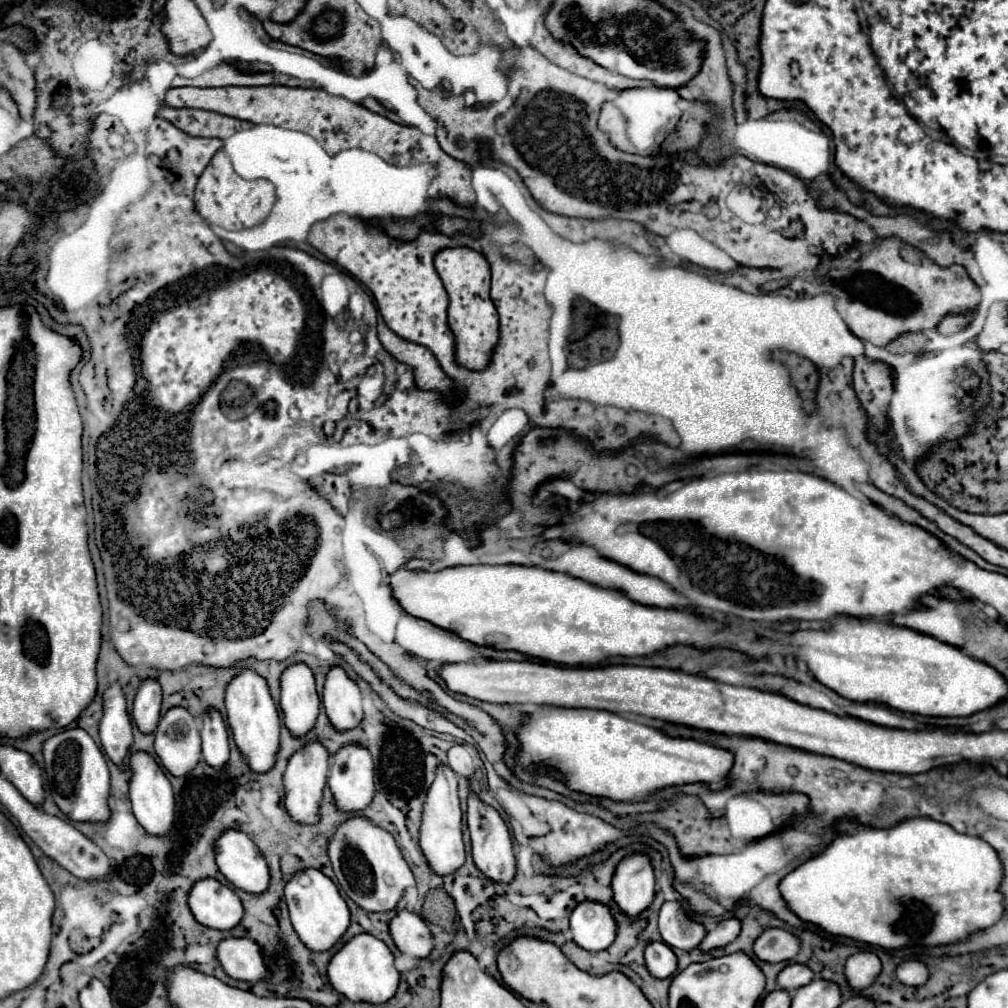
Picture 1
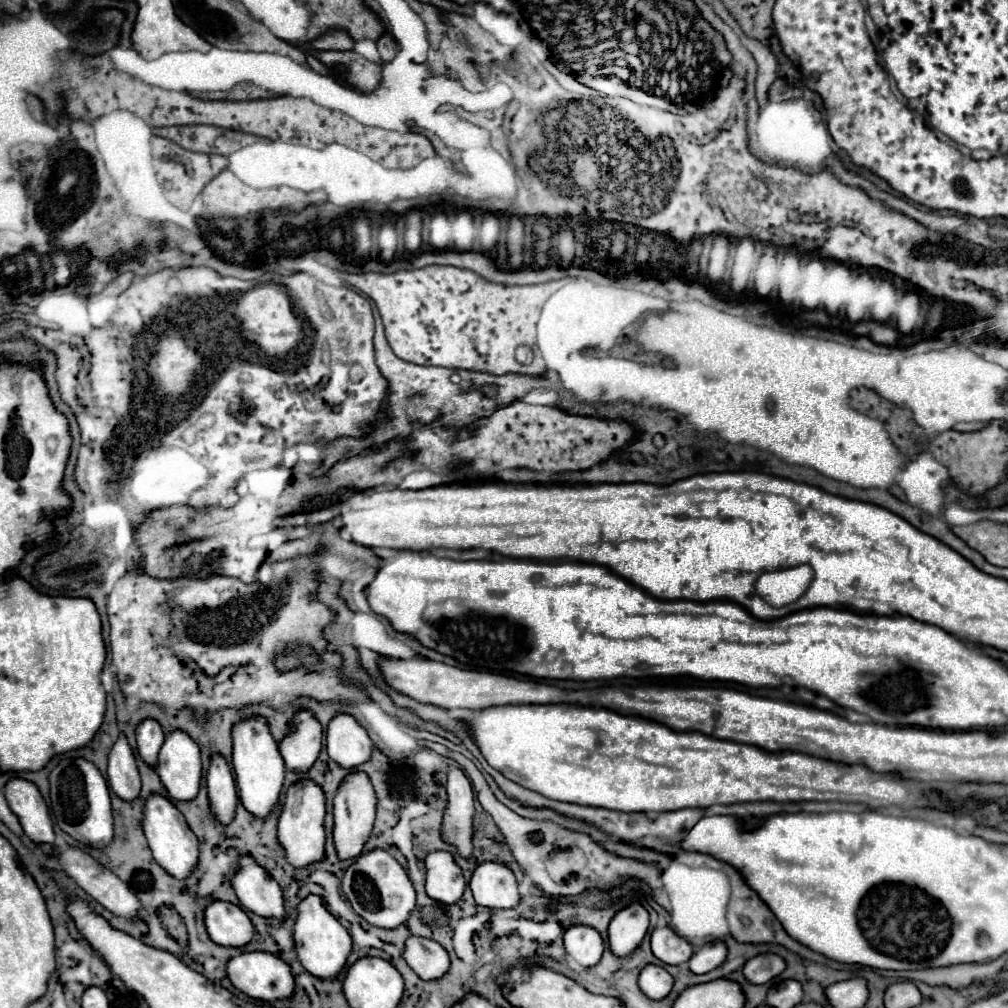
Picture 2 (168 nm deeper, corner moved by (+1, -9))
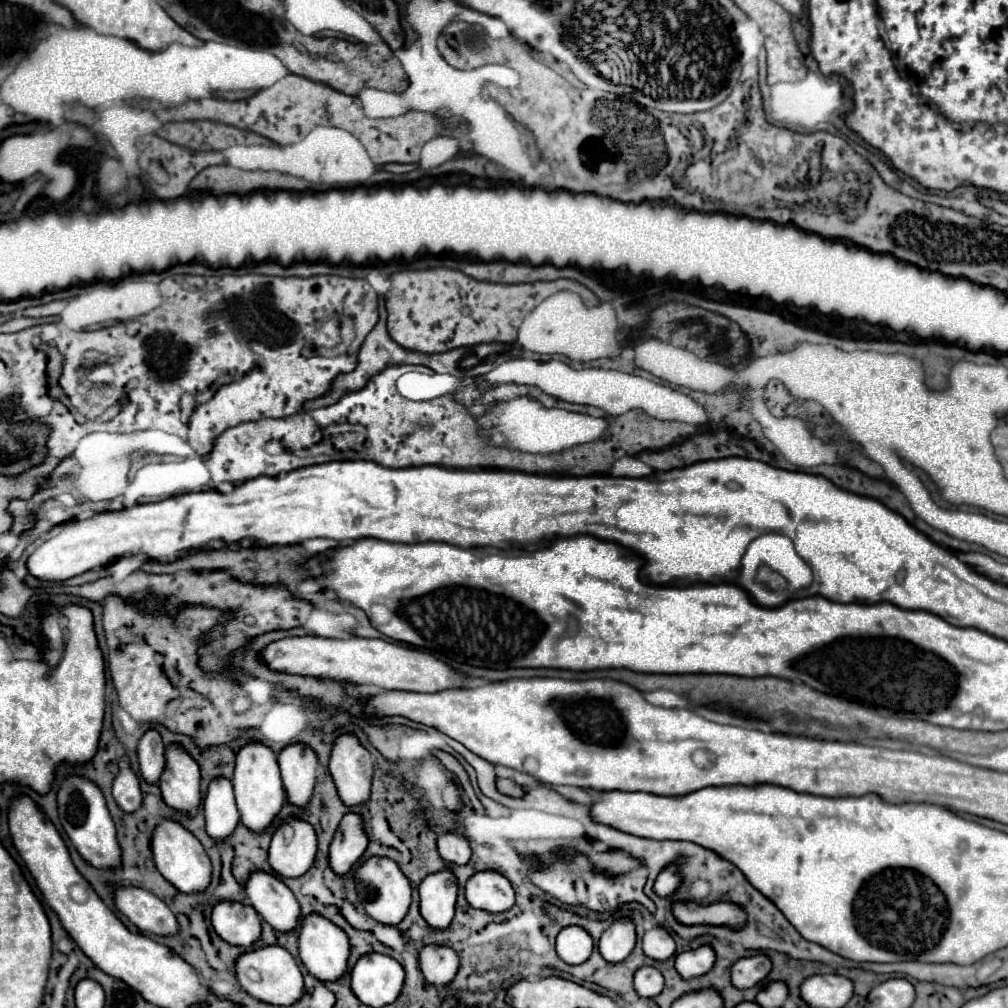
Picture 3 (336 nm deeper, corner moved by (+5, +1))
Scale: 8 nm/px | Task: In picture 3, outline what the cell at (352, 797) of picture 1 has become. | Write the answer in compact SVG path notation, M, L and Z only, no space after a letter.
M353 812L345 814L331 842L331 852L329 852L331 870L339 876L345 876L363 856L365 848L367 848L367 836L363 832L361 816Z

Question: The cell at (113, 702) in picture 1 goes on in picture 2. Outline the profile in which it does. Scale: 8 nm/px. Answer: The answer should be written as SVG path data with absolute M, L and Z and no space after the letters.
M119 734L117 742L113 744L113 748L109 752L107 776L109 776L109 784L111 784L113 792L119 798L123 798L123 800L137 798L137 794L141 790L141 780L139 780L139 772L135 766L133 750L131 750L125 734Z

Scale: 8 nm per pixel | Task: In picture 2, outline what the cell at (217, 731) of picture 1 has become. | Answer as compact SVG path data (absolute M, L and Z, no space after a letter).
M221 754L211 756L207 770L207 788L213 814L221 824L229 824L235 816L235 804L237 804L235 778L227 760Z

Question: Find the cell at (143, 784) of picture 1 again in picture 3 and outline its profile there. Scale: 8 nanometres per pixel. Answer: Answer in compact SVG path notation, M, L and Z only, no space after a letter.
M161 820L159 826L155 828L155 834L153 834L153 840L151 840L151 850L153 850L157 870L179 892L183 892L183 894L199 894L211 884L213 868L211 868L209 856L205 854L201 842L189 830L185 830L179 822Z

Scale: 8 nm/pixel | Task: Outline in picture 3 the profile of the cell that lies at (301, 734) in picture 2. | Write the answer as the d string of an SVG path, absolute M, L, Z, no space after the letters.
M291 744L277 756L287 802L297 808L307 808L313 796L317 778L317 756L303 744Z

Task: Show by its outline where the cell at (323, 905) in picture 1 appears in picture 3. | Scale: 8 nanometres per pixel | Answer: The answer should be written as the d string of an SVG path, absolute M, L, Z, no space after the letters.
M311 914L303 920L301 934L299 934L299 956L305 964L305 968L309 970L309 974L313 974L317 980L321 980L321 982L339 980L347 970L349 954L351 954L349 938L339 926L335 926L333 922L329 922L327 918L323 918L319 914Z

